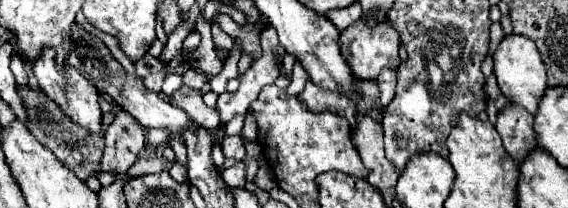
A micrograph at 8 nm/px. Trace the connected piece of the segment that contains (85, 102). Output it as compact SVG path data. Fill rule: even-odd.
M46 48L40 52L40 56L34 60L34 76L38 80L38 84L42 86L42 90L54 100L58 102L60 110L64 114L68 114L74 122L78 122L80 126L86 126L86 130L90 130L92 134L102 136L102 110L98 104L98 90L94 84L90 84L78 70L74 70L68 64L62 64L58 70L56 64L56 50L54 48Z

